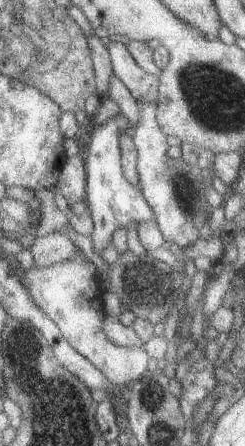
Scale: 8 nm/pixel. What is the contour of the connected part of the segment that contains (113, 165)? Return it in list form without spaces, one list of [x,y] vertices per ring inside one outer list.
[[[118,113],[103,125],[94,125],[89,121],[83,131],[87,142],[84,161],[86,181],[84,200],[93,226],[89,237],[93,251],[97,255],[112,243],[112,235],[117,228],[125,228],[131,222],[138,224],[154,219],[153,210],[143,199],[140,190],[123,177],[120,168],[118,137],[126,130],[129,130],[128,121]]]

